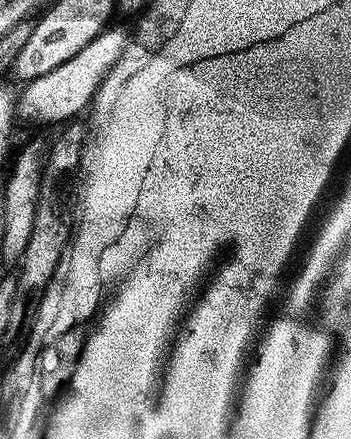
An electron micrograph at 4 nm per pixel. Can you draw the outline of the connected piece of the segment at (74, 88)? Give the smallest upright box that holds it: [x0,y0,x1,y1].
[18,27,129,125]

